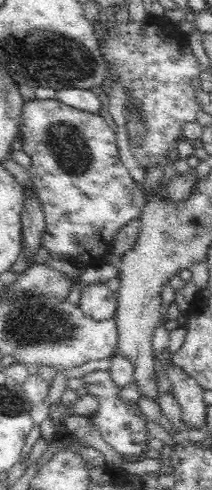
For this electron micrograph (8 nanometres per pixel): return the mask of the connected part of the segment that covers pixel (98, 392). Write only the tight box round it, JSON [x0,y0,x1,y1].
[81,369,151,463]

